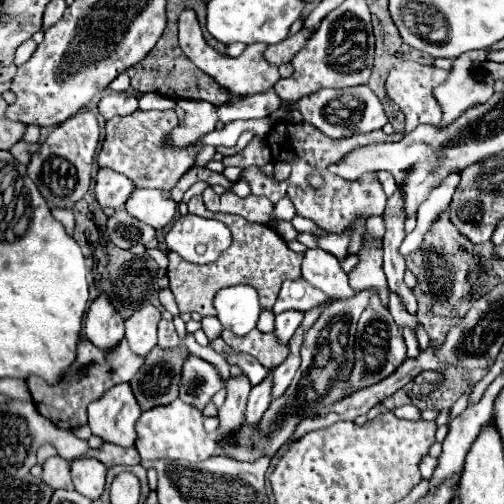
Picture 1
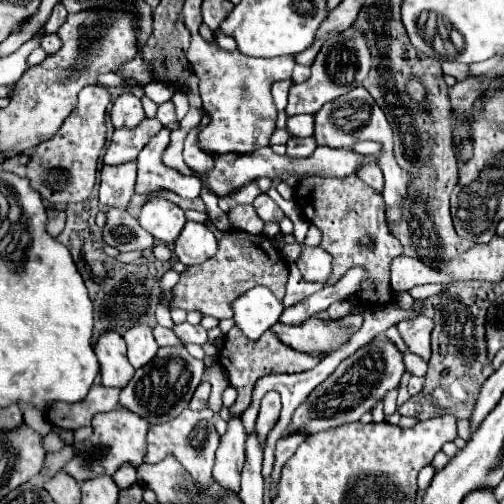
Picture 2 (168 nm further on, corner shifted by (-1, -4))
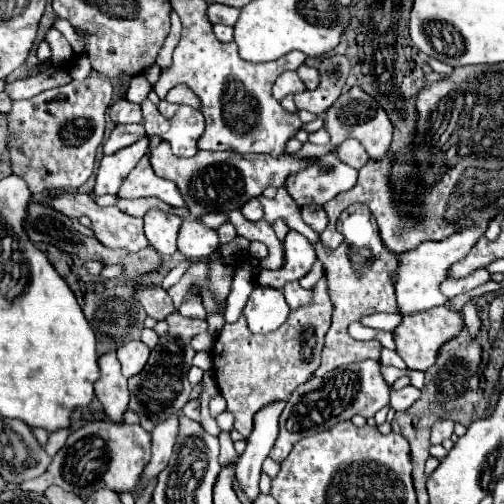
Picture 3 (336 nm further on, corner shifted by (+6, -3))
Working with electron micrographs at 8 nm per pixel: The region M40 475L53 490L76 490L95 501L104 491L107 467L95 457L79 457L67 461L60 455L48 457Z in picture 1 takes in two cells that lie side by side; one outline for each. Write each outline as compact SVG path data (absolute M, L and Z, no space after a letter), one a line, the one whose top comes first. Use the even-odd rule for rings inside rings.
M55 455L48 457L42 467L43 473L40 477L53 491L74 489L70 474L70 461L61 458L60 455Z
M79 457L70 461L74 490L95 501L104 491L107 467L95 457Z

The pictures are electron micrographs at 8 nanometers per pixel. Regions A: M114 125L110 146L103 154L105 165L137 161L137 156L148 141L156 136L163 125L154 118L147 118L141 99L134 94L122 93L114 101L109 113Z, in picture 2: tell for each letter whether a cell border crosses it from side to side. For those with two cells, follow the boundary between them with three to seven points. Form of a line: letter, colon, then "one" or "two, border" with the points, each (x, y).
A: two, border (146, 118), (144, 117), (133, 127), (120, 127), (116, 129)

